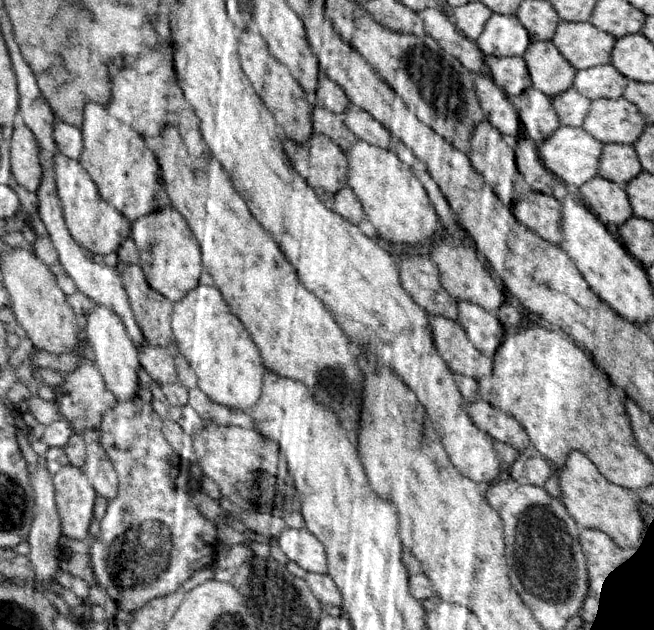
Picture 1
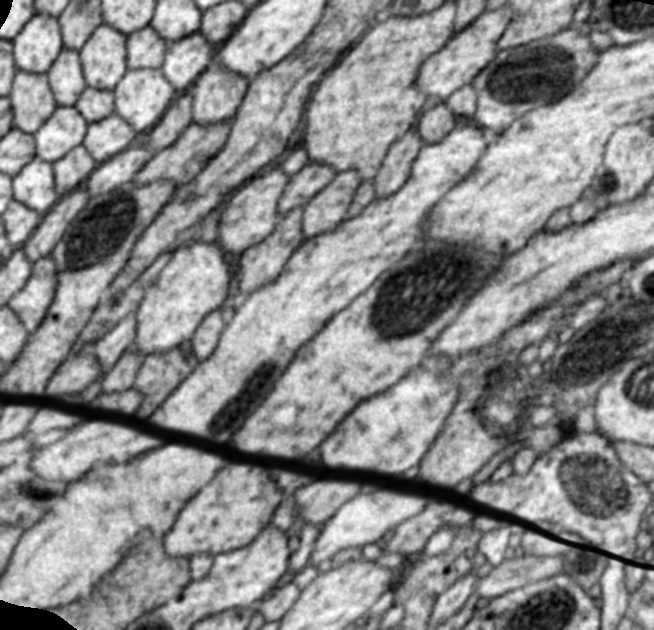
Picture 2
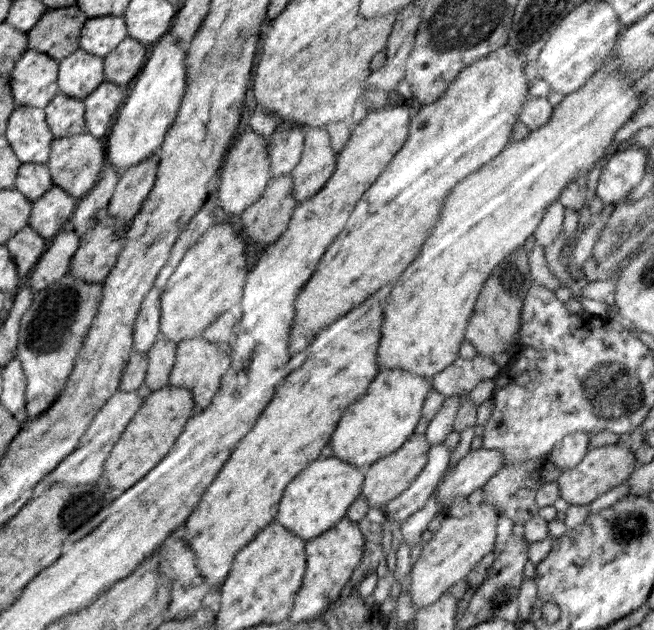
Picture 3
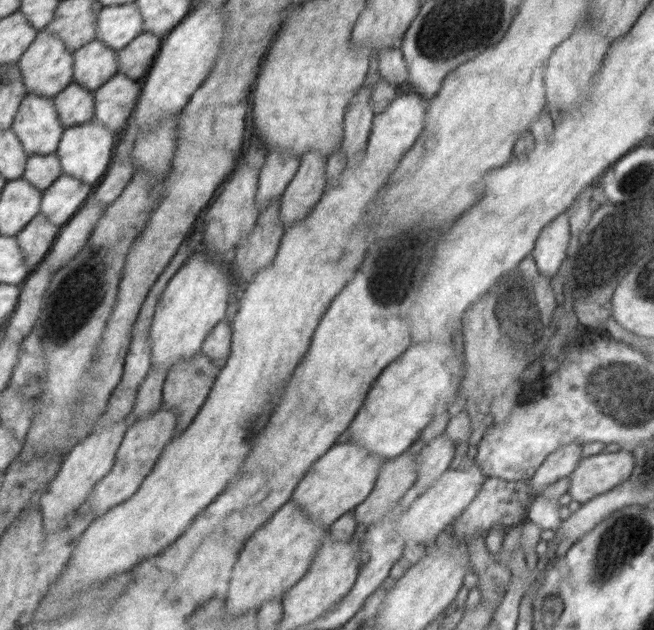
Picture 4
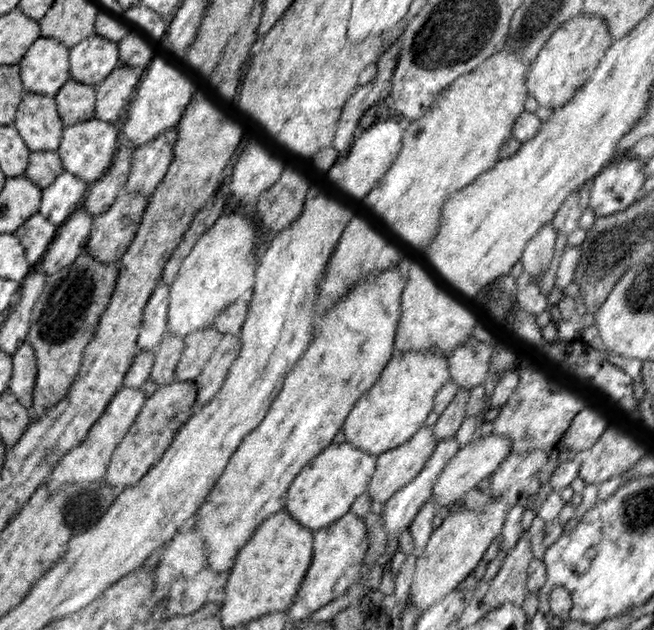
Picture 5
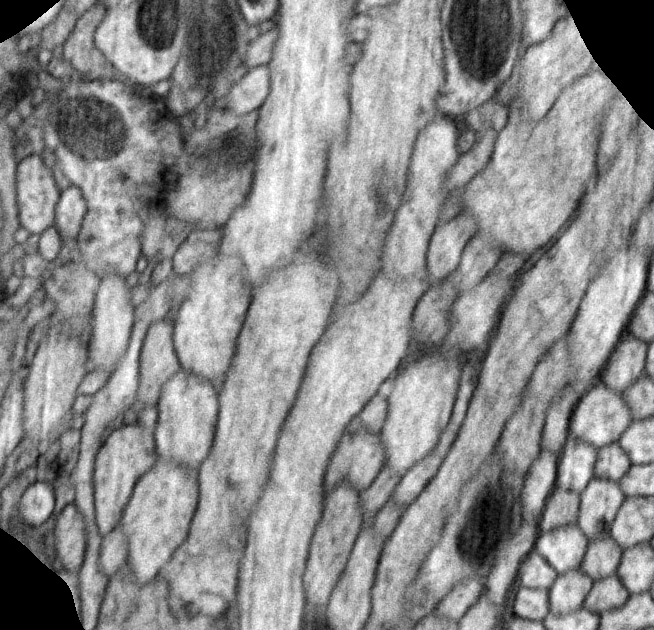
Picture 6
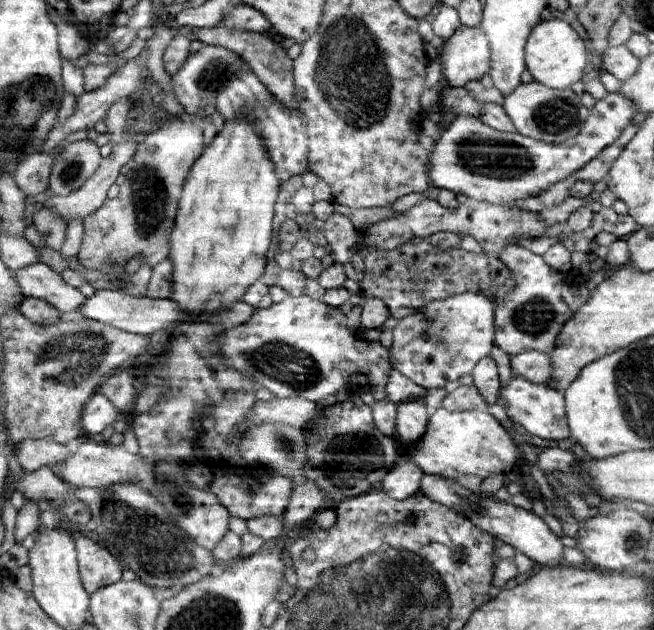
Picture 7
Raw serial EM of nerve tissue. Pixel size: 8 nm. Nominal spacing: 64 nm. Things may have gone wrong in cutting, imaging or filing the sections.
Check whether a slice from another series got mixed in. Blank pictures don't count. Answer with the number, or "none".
7

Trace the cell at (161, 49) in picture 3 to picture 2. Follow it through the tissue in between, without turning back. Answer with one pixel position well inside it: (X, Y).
(272, 30)

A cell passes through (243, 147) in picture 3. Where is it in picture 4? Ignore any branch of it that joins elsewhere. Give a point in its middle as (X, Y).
(235, 214)

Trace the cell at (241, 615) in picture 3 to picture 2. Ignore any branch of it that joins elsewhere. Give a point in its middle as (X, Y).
(242, 501)

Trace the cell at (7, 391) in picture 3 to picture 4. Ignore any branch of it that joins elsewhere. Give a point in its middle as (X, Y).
(29, 377)

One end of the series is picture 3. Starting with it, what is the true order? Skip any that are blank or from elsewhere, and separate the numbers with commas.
3, 5, 6, 1, 4, 2

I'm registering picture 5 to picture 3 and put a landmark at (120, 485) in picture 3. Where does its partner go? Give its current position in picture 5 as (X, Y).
(125, 478)

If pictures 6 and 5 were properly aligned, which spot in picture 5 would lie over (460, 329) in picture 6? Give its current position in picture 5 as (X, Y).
(253, 194)

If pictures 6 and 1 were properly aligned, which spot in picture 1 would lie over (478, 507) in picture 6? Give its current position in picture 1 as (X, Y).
(430, 93)

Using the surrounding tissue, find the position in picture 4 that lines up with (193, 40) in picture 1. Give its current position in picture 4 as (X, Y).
(127, 546)

